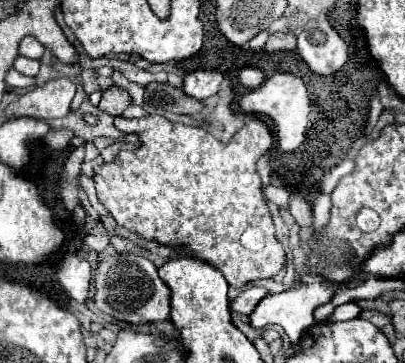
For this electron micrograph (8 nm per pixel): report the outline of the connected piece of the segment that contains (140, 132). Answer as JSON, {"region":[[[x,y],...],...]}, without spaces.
{"region":[[[146,115],[142,119],[120,117],[116,123],[118,129],[136,133],[140,147],[136,151],[121,151],[116,161],[98,165],[94,169],[94,181],[100,203],[112,213],[120,227],[170,247],[190,247],[194,257],[220,269],[226,281],[236,289],[256,279],[270,279],[280,271],[286,261],[284,247],[274,235],[274,223],[262,197],[262,181],[256,173],[256,161],[272,147],[272,133],[262,119],[248,117],[244,127],[226,145],[202,127],[172,123],[160,115]]]}

